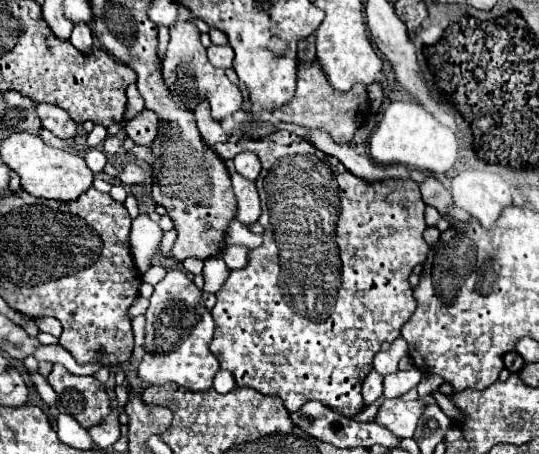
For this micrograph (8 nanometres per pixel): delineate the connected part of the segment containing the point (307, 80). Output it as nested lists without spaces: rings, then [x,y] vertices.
[[[306,63],[306,65],[298,67],[298,87],[296,87],[294,99],[288,105],[276,109],[276,113],[272,113],[272,115],[278,121],[298,123],[298,125],[304,125],[308,129],[324,131],[336,143],[348,143],[354,137],[356,129],[364,123],[366,113],[368,113],[368,93],[366,93],[364,85],[354,85],[346,93],[334,91],[328,85],[320,65],[318,63]]]

